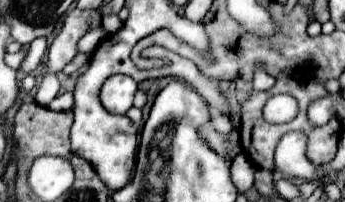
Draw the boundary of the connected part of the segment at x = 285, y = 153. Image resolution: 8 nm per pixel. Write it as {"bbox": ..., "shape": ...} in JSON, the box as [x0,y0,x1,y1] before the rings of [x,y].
{"bbox":[275,132,315,182],"shape":[[[301,132],[285,134],[275,152],[275,170],[281,172],[285,178],[301,178],[305,182],[315,180],[315,166],[305,156],[307,150],[307,136]]]}

